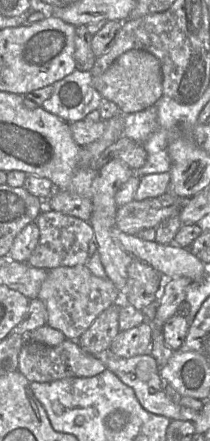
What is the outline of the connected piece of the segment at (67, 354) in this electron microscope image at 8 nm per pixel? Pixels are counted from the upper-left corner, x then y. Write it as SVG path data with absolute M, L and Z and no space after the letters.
M65 339L57 346L26 340L19 354L18 371L30 382L52 382L71 377L92 377L106 368L96 356L85 352L75 340Z

